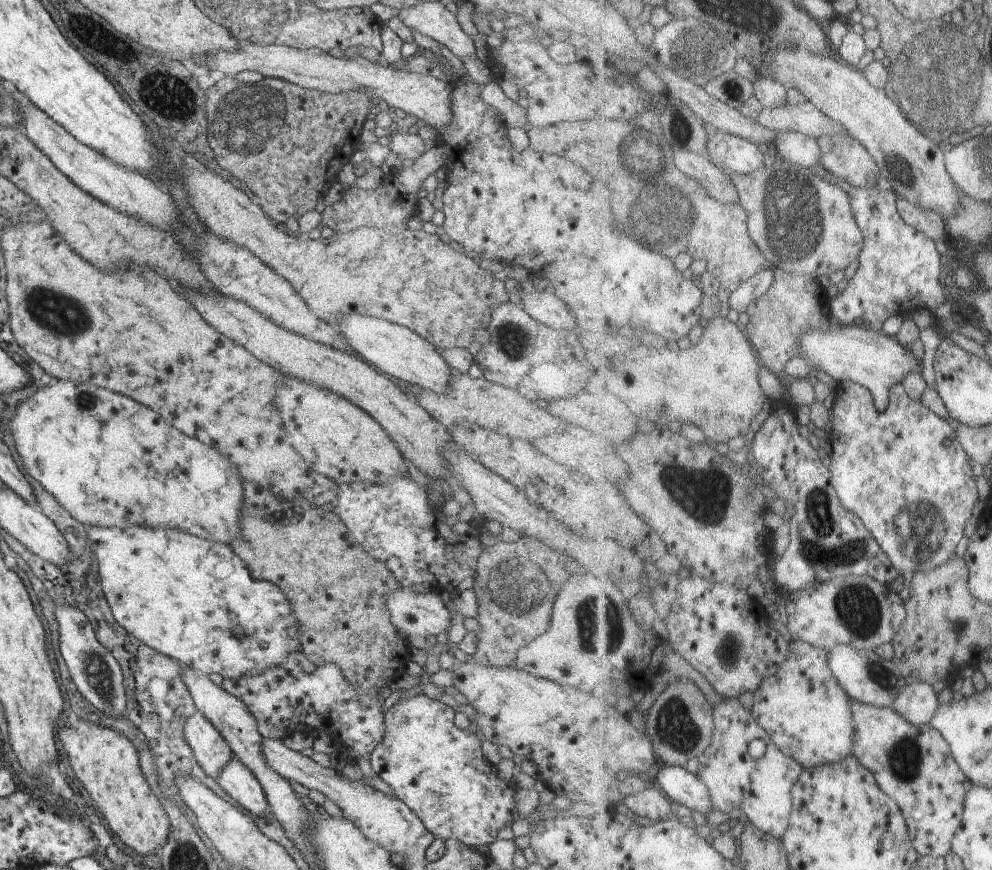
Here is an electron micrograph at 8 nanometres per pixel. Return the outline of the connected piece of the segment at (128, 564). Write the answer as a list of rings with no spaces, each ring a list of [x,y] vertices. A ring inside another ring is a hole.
[[[128,524],[126,528],[87,526],[86,530],[92,552],[100,562],[102,590],[114,620],[156,652],[205,675],[216,672],[224,679],[238,680],[278,668],[296,648],[301,650],[299,624],[289,599],[270,581],[254,580],[229,545],[164,527]]]

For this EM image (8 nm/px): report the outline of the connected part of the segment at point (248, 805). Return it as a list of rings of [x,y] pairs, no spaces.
[[[233,756],[215,780],[232,799],[257,816],[266,816],[267,798],[258,779]]]

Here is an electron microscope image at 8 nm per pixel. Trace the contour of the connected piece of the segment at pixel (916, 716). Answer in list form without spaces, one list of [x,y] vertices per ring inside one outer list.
[[[914,683],[902,692],[902,696],[893,707],[914,724],[920,726],[932,724],[942,708],[939,695],[933,684]]]

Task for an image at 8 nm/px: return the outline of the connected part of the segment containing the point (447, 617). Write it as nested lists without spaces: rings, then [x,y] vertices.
[[[399,588],[386,597],[386,608],[390,622],[406,639],[409,636],[437,636],[439,639],[449,632],[452,626],[452,609],[440,592],[416,593],[410,589]]]

